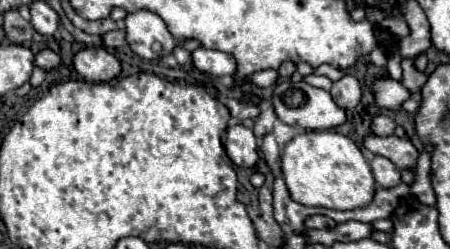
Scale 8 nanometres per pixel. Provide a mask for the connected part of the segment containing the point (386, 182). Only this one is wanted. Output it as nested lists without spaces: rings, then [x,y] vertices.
[[[374,157],[370,167],[372,167],[374,179],[380,187],[394,187],[400,183],[400,169],[390,159]]]

